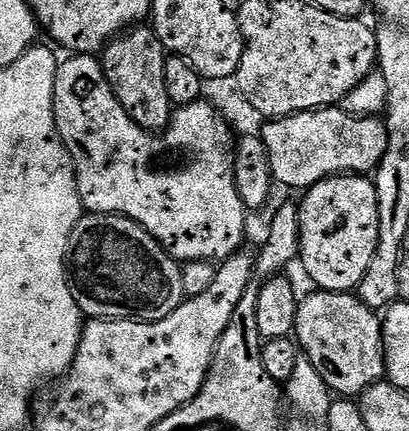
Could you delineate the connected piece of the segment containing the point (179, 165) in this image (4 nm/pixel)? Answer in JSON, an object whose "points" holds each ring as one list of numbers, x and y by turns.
{"points":[[77,54,68,56,68,59,61,61,56,67,56,79,54,80,54,116,56,117,56,130,60,138,64,141,64,147,70,152,72,163,76,169,76,183,80,199,84,205,85,211,89,214,120,214,123,218,134,220,144,228,147,234,154,236,158,244,164,249,171,258,183,264,186,262,214,262,221,263,224,259,236,253,245,245,244,242,244,217,246,211,242,200,238,196,236,187,236,167,234,165,234,131,228,125,226,120,220,115,211,104,205,100,195,102,189,106,179,107,173,113,168,127,159,132,149,132,143,130,118,104,114,92,104,75,104,67,99,57,91,54]]}

